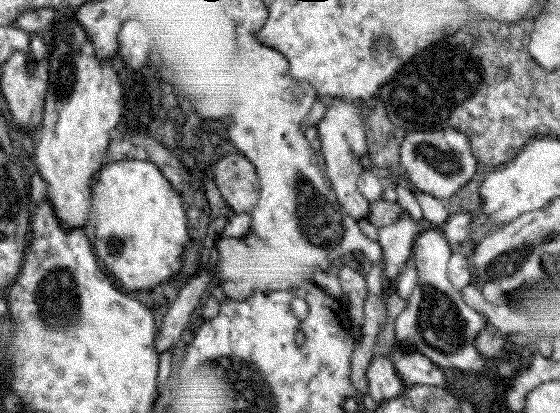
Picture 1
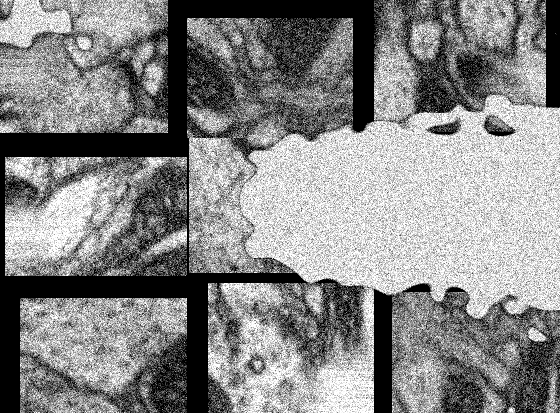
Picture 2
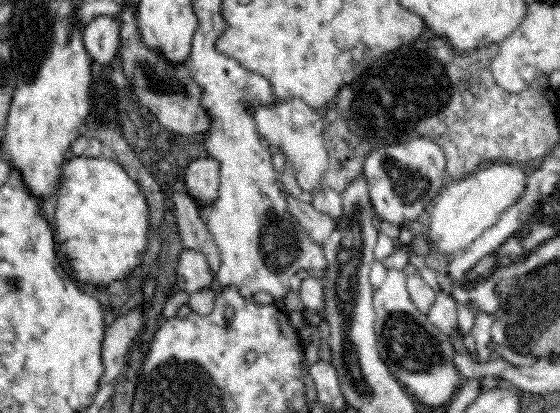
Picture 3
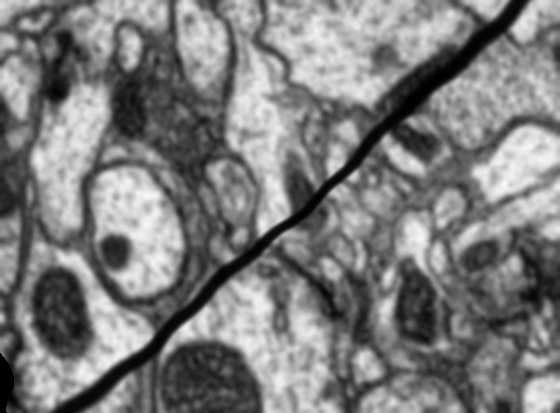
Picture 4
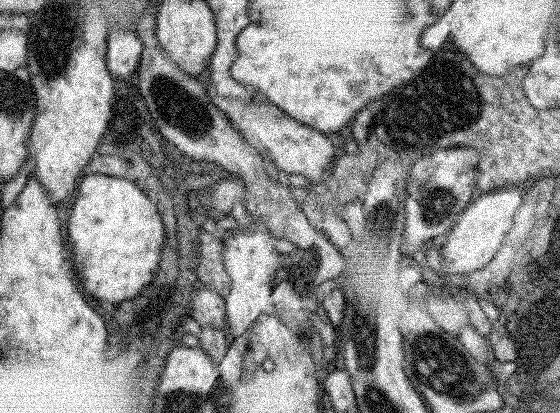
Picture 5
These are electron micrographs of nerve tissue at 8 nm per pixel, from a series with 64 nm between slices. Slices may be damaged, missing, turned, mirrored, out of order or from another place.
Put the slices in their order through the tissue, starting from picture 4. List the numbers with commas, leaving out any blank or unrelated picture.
4, 1, 3, 2, 5

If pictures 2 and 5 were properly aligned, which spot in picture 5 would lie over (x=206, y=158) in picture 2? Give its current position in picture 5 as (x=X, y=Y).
(x=44, y=301)

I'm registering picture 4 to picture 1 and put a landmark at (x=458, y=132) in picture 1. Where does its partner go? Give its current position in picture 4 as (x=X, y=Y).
(x=436, y=115)

